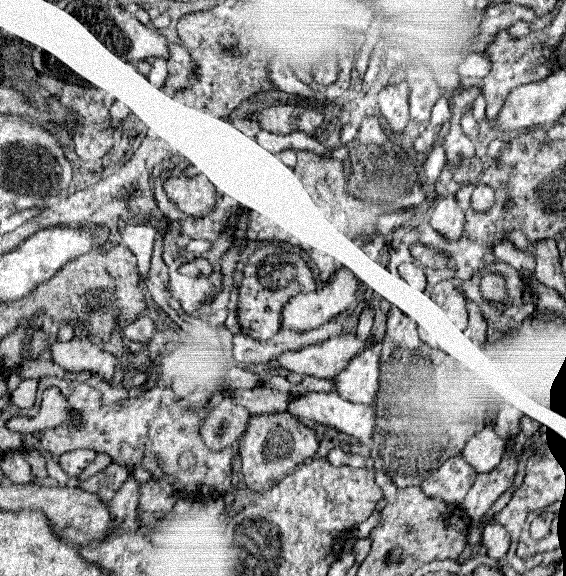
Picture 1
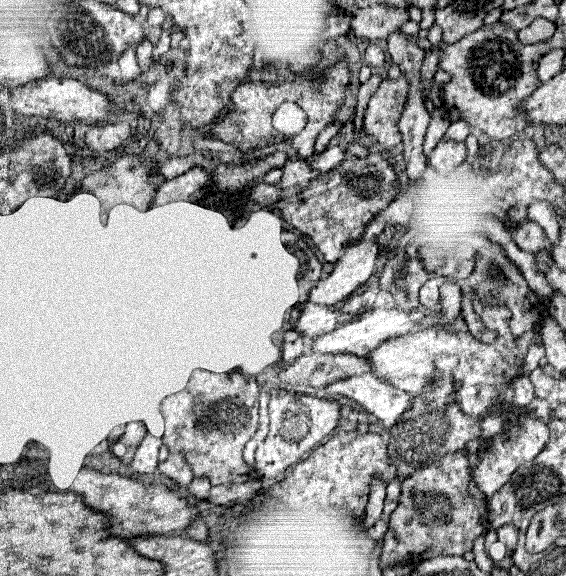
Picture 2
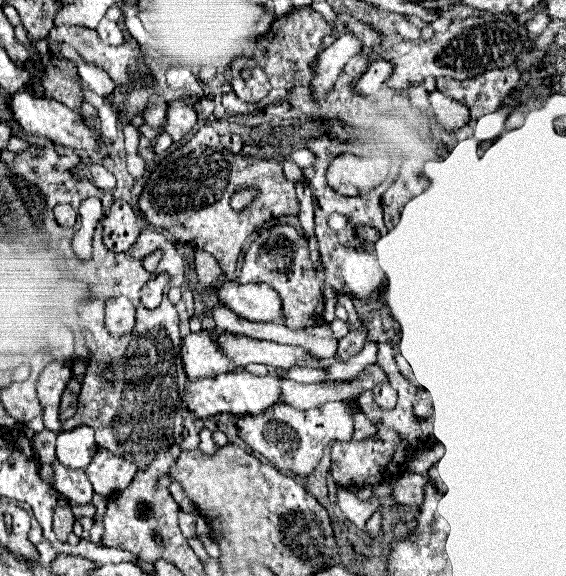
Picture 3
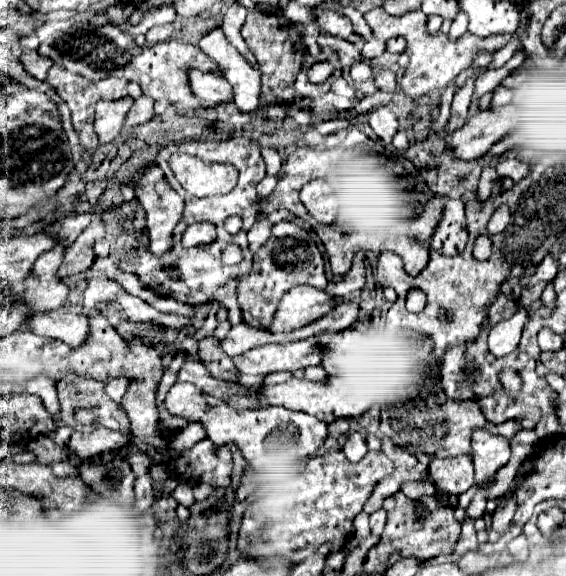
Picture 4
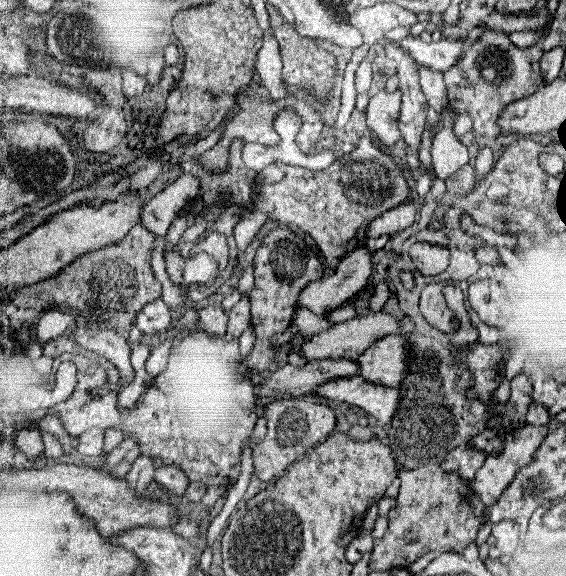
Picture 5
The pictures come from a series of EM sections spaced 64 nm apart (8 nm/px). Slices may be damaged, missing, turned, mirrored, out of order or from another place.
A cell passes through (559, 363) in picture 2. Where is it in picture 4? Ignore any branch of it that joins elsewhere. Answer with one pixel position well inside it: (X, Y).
(549, 341)

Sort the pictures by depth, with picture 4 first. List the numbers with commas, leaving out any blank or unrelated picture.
4, 3, 1, 5, 2

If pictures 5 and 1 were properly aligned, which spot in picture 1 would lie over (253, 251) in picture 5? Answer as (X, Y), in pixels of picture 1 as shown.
(238, 271)

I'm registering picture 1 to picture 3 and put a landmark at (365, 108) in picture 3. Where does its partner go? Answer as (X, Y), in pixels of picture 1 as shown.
(208, 97)

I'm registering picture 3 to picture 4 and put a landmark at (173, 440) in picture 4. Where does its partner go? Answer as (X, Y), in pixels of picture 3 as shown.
(392, 440)

